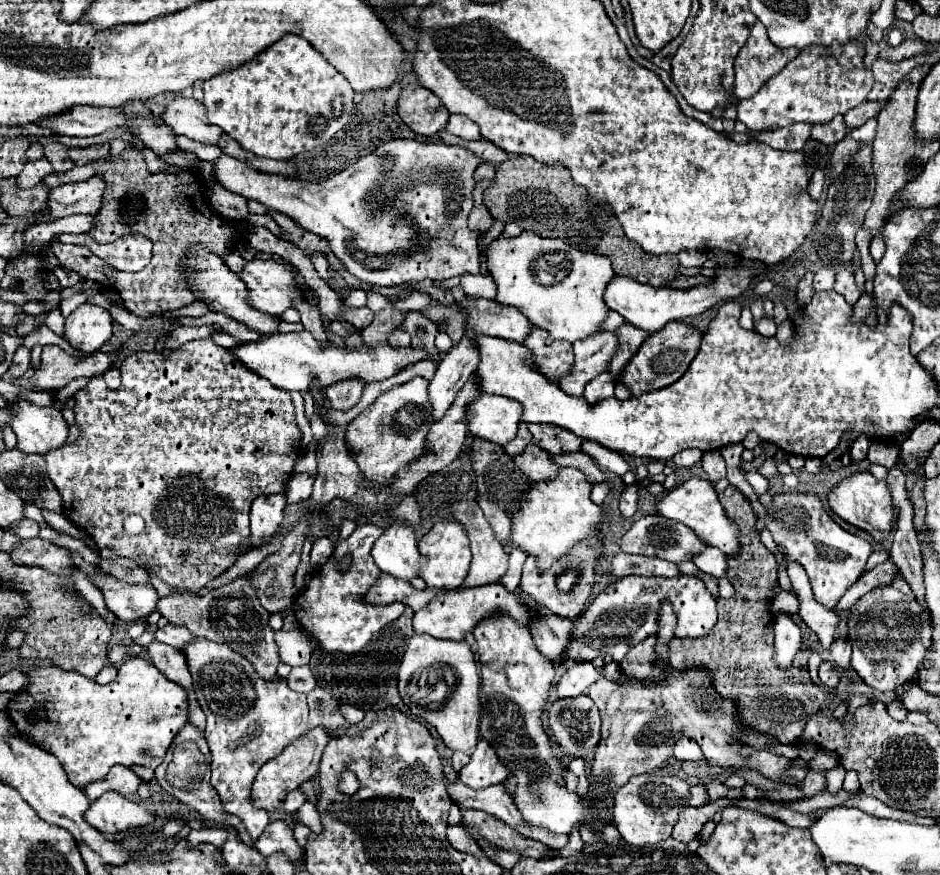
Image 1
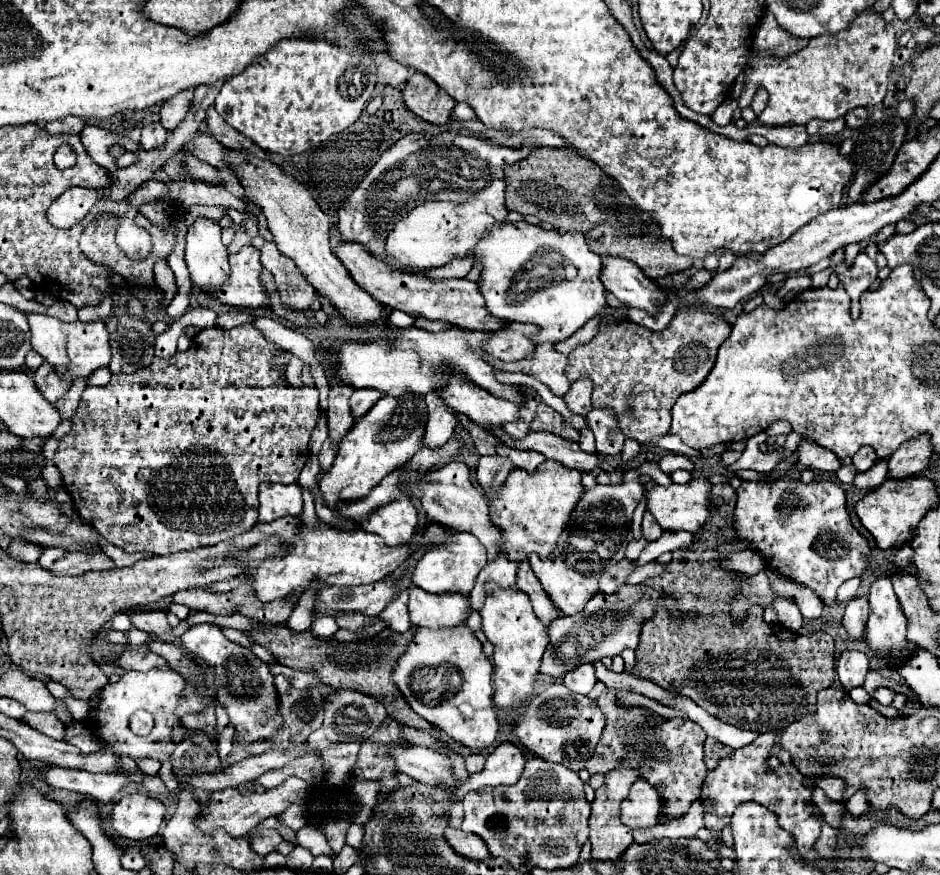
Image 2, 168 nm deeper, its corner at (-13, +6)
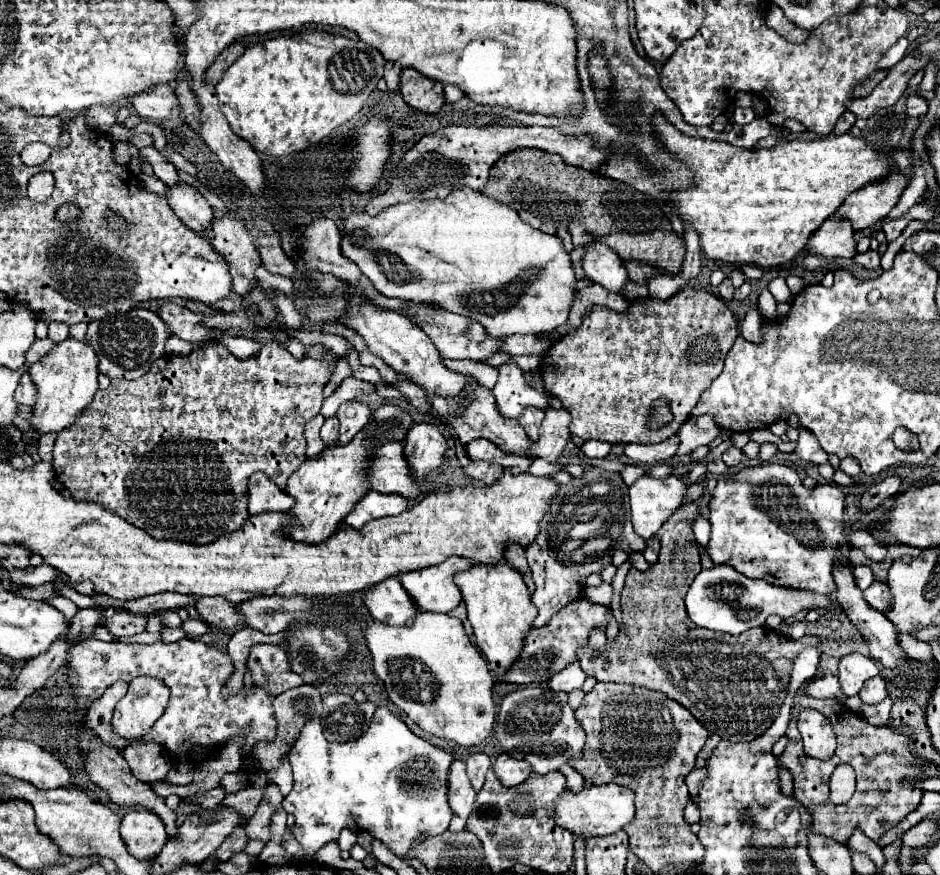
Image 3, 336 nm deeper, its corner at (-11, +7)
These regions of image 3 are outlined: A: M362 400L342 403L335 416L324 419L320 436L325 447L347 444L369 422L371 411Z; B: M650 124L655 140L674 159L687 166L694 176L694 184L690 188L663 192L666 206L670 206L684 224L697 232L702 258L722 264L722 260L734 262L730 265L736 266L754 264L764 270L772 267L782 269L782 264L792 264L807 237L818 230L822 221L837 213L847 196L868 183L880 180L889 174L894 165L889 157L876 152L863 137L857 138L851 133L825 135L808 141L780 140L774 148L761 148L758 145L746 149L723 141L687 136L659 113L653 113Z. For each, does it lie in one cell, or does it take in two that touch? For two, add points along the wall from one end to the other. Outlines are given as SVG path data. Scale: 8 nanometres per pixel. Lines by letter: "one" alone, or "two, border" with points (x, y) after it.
A: two, border (336, 415), (338, 420), (338, 437), (335, 444)
B: one

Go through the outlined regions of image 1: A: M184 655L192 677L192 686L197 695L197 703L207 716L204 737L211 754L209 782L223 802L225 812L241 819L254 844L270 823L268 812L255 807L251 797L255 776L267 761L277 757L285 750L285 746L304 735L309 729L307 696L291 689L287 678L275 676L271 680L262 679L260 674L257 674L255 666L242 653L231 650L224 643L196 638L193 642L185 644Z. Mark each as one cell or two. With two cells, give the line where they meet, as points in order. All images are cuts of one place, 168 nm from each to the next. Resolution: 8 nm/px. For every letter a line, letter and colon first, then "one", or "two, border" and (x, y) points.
A: one

